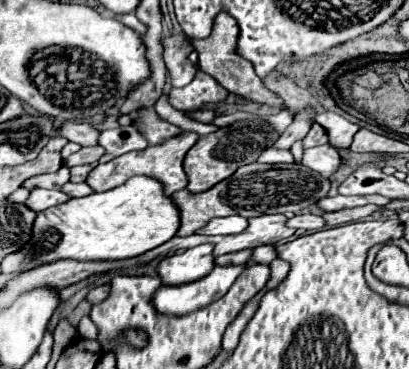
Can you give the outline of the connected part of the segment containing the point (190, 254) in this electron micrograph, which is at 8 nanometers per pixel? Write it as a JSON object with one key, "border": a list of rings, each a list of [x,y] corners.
{"border":[[[197,245],[183,253],[163,257],[155,271],[165,285],[183,285],[209,275],[213,269],[213,245]]]}

